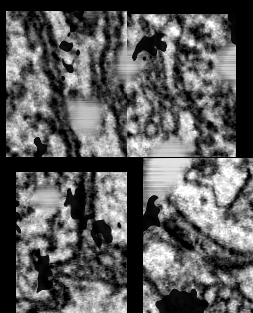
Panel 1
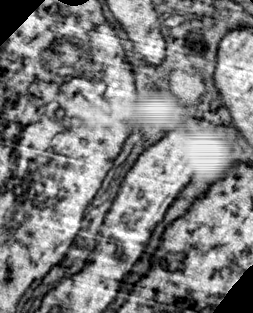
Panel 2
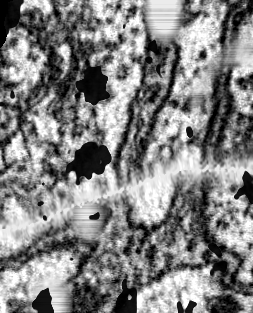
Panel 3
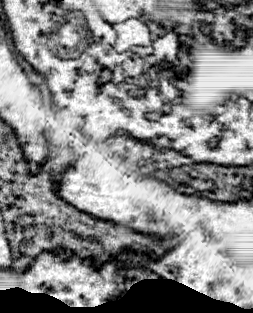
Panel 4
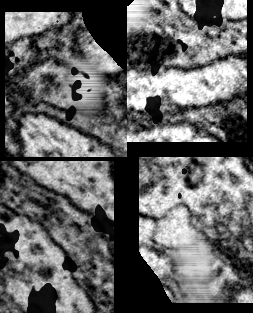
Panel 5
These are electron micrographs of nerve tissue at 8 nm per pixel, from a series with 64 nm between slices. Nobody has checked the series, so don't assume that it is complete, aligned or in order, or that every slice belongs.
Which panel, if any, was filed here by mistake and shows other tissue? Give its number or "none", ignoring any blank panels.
none

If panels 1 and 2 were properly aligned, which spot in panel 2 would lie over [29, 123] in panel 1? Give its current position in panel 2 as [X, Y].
[169, 270]

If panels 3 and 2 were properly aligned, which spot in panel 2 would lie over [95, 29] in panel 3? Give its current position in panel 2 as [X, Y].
[7, 239]

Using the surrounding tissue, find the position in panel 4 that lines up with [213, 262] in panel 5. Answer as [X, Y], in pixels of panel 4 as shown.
[181, 46]

